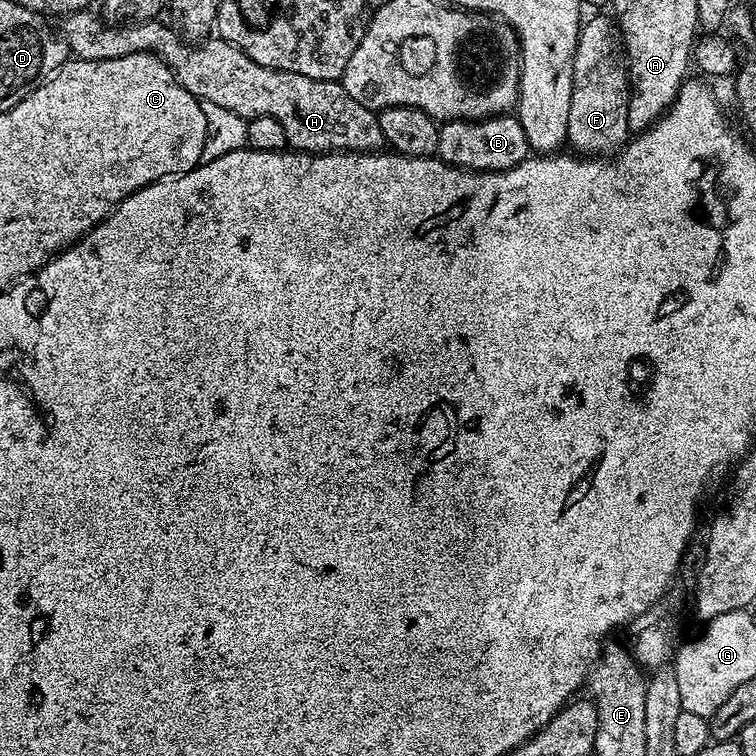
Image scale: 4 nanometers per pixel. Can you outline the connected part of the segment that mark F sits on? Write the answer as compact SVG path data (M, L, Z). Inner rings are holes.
M600 14L581 25L575 48L574 78L571 80L567 143L586 156L608 156L627 143L630 136L628 108L630 78L624 38L611 15Z

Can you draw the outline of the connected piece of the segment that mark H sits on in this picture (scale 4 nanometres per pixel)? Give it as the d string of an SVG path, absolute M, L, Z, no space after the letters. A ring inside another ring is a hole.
M85 10L70 12L63 17L62 39L75 59L113 60L126 54L153 52L166 62L176 81L190 95L214 102L225 110L234 110L234 114L245 118L278 118L278 122L282 122L282 130L286 130L288 148L298 152L375 152L385 147L379 115L362 106L362 102L354 102L354 98L346 94L343 83L315 80L306 78L306 74L258 66L258 62L254 62L254 58L247 56L241 48L219 38L185 42L175 27L167 28L160 24L159 19L120 22L108 26L112 28L103 28L101 17L97 16L92 10Z

